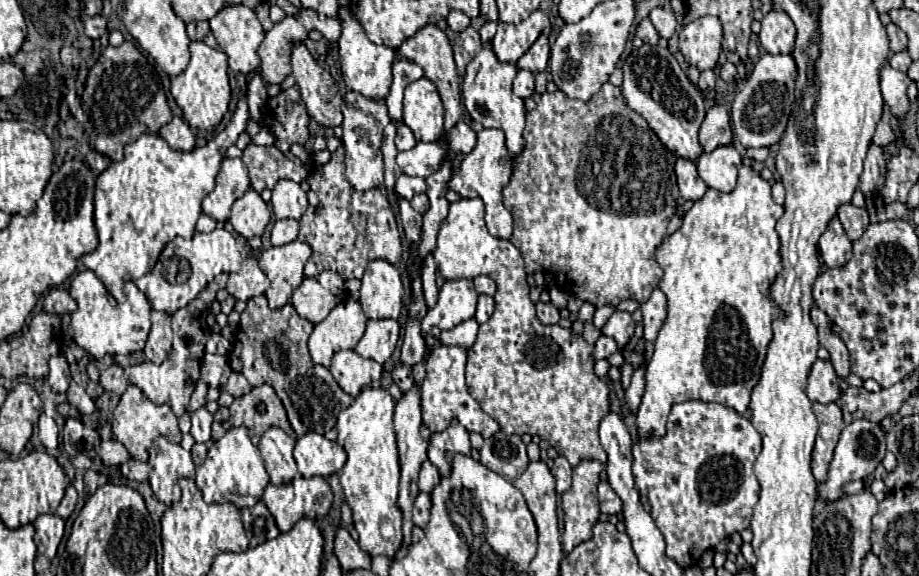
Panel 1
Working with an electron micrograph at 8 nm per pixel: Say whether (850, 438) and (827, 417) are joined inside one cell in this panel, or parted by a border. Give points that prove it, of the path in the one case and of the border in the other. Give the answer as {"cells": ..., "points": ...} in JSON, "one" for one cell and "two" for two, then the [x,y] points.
{"cells":"two","points":[[819,485],[823,484],[827,480],[830,462],[832,461],[836,444],[838,443],[840,434],[842,433],[842,430],[845,428],[845,425]]}

